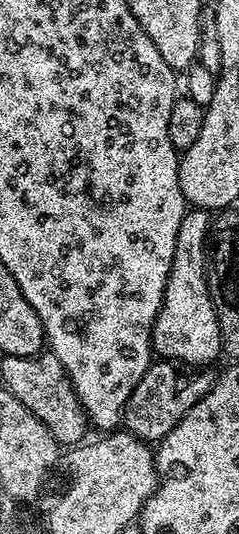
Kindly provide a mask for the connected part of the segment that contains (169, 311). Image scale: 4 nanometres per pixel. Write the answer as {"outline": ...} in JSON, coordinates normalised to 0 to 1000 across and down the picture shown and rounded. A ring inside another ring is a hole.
{"outline":[[[799,390],[766,403],[757,427],[741,427],[741,464],[724,464],[724,494],[707,502],[690,554],[649,601],[649,612],[632,618],[632,646],[669,672],[711,674],[736,682],[787,678],[799,689],[862,687],[883,682],[866,678],[933,663],[925,614],[908,607],[908,584],[891,577],[891,562],[874,554],[874,532],[866,530],[866,472],[883,418],[887,410],[862,393]]]}

